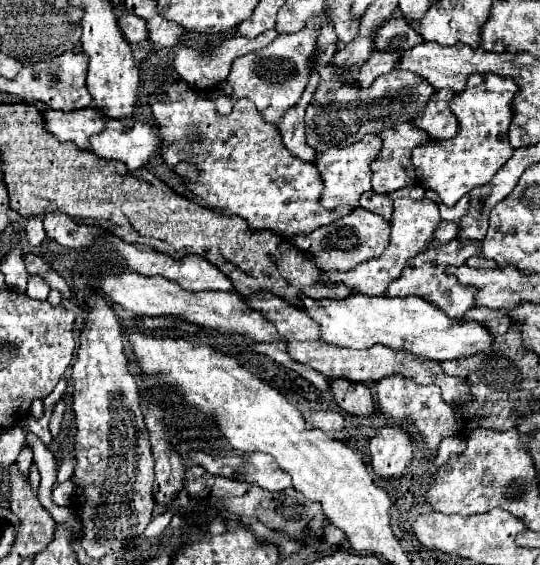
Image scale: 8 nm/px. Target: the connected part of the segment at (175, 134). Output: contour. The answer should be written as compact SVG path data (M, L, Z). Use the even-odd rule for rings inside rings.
M183 80L179 82L167 82L161 88L157 88L149 96L149 106L153 110L153 116L159 126L159 134L163 140L161 156L169 170L175 170L179 162L189 162L197 166L199 176L193 182L185 182L185 188L199 198L199 202L211 210L217 210L221 214L241 216L247 220L251 232L257 230L271 230L279 236L295 236L295 234L309 234L309 230L315 230L317 226L327 226L343 216L347 216L351 210L325 210L319 202L319 194L323 190L323 182L317 174L315 164L305 164L299 158L293 158L289 150L281 144L281 136L277 134L275 124L267 124L259 114L253 102L249 100L237 100L233 106L233 112L227 116L221 116L215 110L215 104L211 98L197 94L195 90L187 88Z

